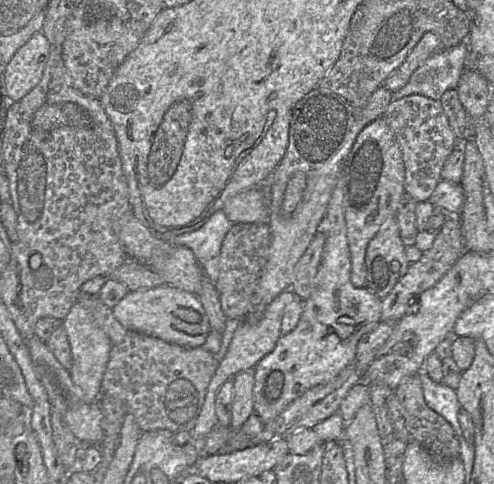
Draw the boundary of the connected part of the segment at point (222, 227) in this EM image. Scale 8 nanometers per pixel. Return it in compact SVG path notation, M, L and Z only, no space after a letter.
M220 210L213 213L197 230L177 235L170 243L192 250L205 276L214 284L218 278L222 242L232 225L233 223Z

